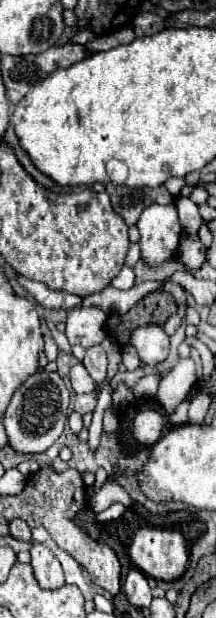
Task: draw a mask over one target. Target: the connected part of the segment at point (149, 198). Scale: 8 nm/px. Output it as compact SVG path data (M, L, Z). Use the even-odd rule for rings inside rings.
M105 185L105 191L111 197L111 205L115 209L115 213L119 213L127 225L135 225L141 211L153 203L159 205L169 205L173 203L173 195L169 195L165 185L159 185L155 189L151 187L117 187L117 185Z

